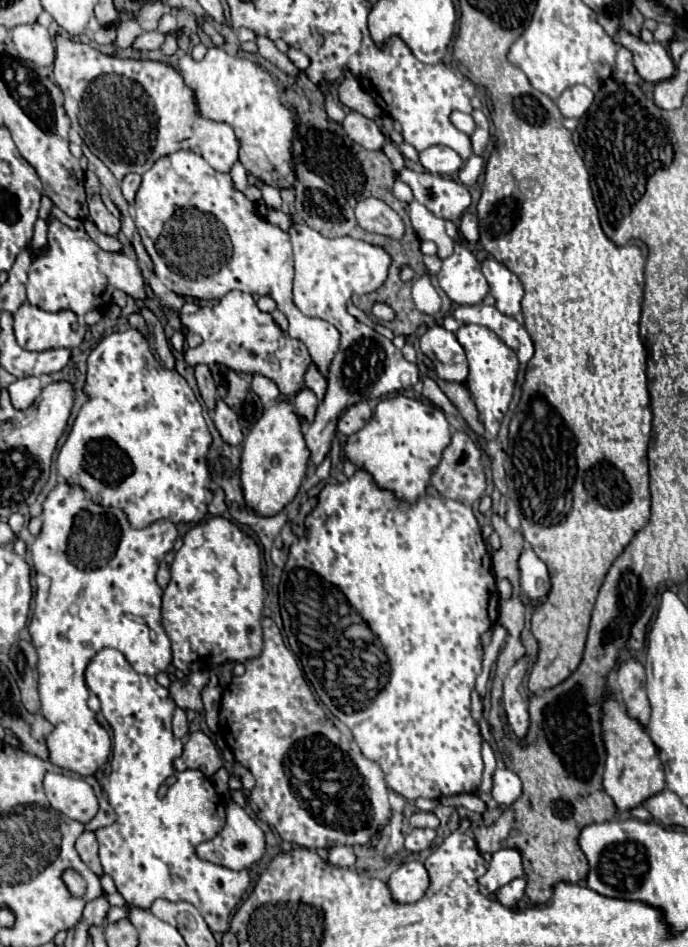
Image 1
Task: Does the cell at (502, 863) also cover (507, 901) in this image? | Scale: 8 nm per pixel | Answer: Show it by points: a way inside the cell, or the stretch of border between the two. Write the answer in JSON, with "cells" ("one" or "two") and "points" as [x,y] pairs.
{"cells":"two","points":[[494,897],[495,892],[502,885],[507,885],[516,877],[525,876]]}

